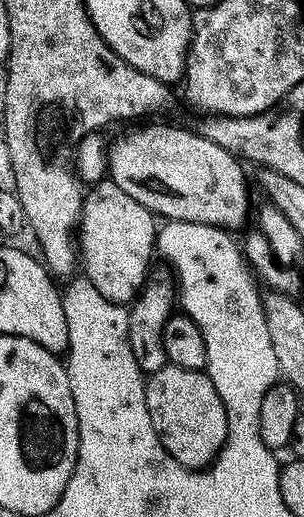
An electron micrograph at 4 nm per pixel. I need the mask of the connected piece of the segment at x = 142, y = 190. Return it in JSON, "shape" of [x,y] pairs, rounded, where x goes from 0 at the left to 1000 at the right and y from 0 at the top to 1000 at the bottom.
{"shape":[[[470,244],[378,277],[365,275],[352,292],[362,350],[526,424],[688,433],[776,449],[813,429],[813,344],[786,323],[789,308],[701,279],[701,271],[628,251],[599,251],[589,244]]]}

